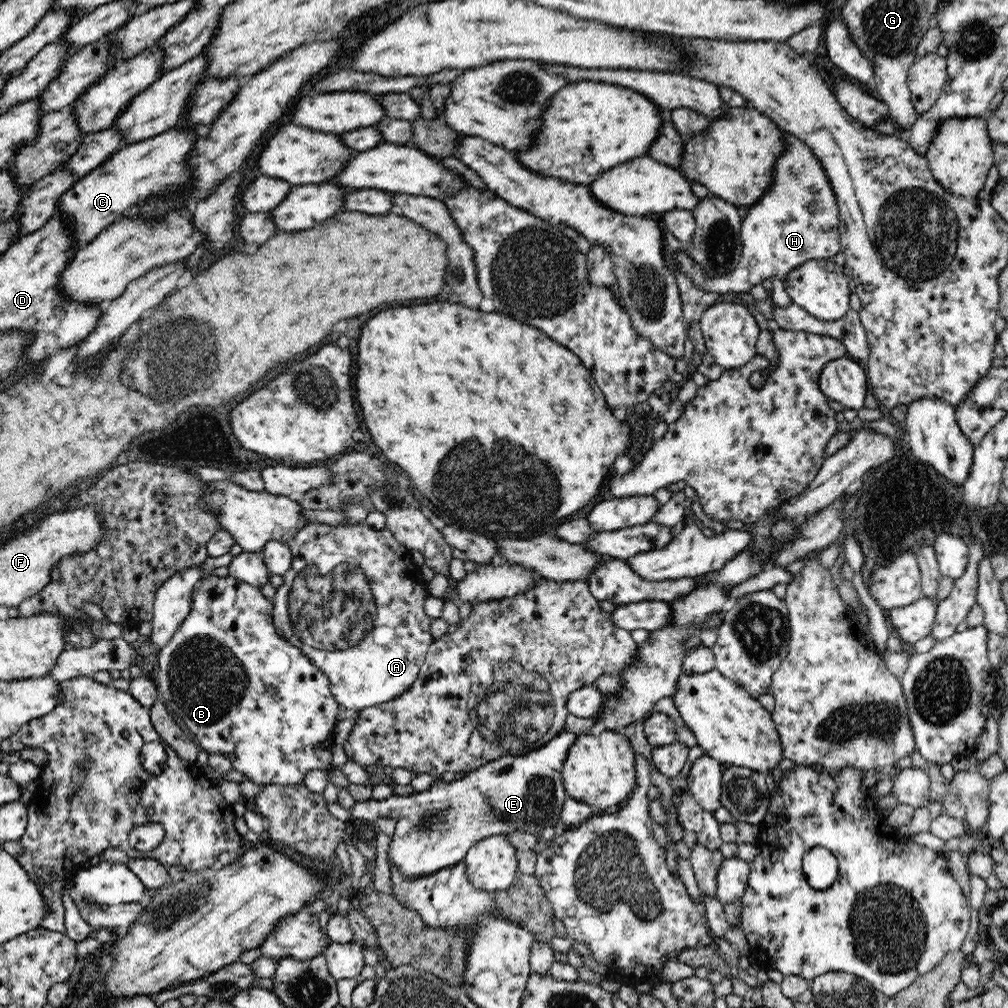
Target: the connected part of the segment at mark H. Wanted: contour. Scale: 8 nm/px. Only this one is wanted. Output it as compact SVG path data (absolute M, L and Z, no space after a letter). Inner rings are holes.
M785 132L786 150L776 160L774 180L767 194L749 208L741 225L741 260L732 273L722 278L708 277L684 250L672 251L694 286L706 292L748 293L755 285L771 277L784 280L810 260L832 259L841 251L839 209L825 170L813 152L801 140Z

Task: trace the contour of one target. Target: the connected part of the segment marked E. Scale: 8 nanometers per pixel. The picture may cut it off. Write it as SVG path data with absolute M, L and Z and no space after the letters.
M562 730L560 735L537 750L526 754L509 753L497 760L488 762L472 772L465 773L461 779L446 782L435 781L424 791L411 795L395 795L384 800L364 800L355 802L350 814L352 819L364 822L380 822L389 817L395 820L396 826L388 849L388 859L393 868L397 868L408 878L430 876L444 868L456 866L466 856L470 848L479 840L489 836L504 835L520 830L530 834L540 835L542 830L557 827L561 823L563 804L567 797L563 785L563 762L566 761L570 746L576 742L576 734Z

